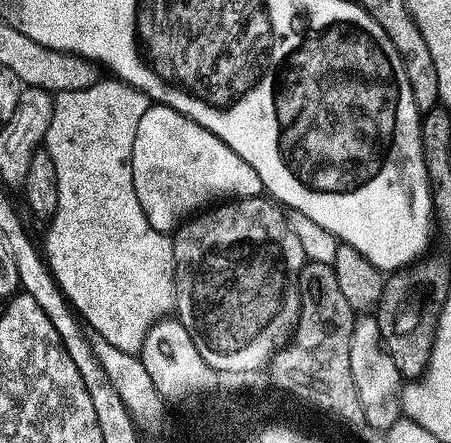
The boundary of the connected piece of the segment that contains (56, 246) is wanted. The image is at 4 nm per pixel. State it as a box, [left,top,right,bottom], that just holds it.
[42,80,177,354]

